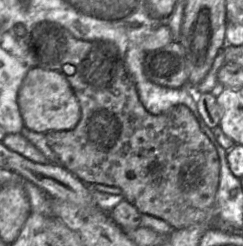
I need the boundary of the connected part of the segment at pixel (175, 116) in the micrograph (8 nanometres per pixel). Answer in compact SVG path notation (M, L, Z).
M53 22L38 23L29 33L25 30L24 41L35 58L35 67L62 74L80 106L80 120L73 129L45 133L58 164L85 184L120 188L124 199L134 205L140 214L160 218L173 230L185 229L208 219L219 185L220 162L216 147L201 130L188 107L179 104L162 114L150 114L142 105L136 86L113 43L77 39Z

